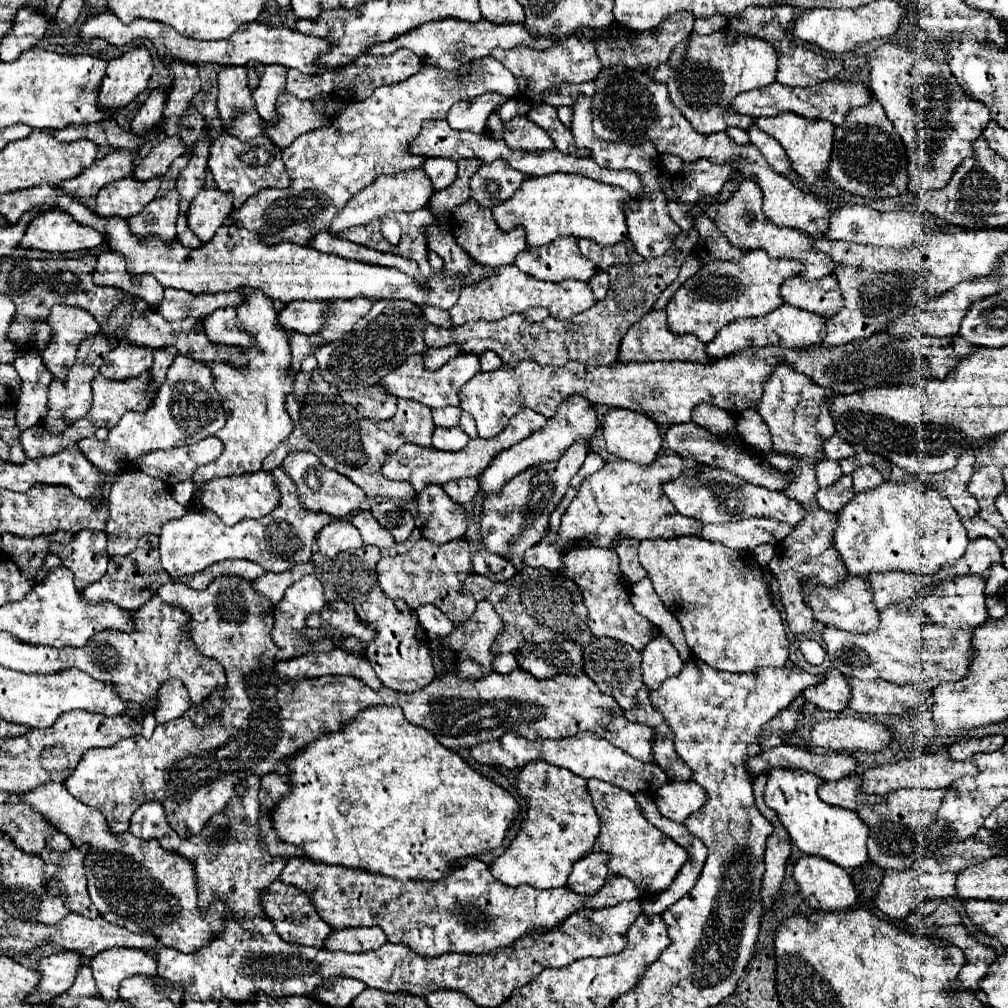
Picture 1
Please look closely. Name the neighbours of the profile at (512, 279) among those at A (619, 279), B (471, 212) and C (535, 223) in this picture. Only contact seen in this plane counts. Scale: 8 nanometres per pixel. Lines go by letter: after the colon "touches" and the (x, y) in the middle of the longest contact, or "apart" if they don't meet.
A: touches (486, 321)
B: touches (503, 265)
C: apart

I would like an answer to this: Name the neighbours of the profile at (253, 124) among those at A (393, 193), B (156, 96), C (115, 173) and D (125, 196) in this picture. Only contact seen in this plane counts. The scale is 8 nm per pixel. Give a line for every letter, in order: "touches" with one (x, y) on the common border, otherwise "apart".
A: apart
B: apart
C: apart
D: apart

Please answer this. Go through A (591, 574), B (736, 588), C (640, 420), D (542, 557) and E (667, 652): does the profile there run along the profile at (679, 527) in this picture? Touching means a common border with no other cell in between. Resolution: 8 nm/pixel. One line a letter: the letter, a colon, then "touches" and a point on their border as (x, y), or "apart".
A: touches (590, 545)
B: touches (668, 538)
C: touches (635, 462)
D: touches (555, 548)
E: apart

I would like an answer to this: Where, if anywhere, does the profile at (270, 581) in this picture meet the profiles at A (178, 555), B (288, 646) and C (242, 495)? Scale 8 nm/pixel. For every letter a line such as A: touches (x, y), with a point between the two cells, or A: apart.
A: touches (287, 569)
B: touches (290, 586)
C: apart

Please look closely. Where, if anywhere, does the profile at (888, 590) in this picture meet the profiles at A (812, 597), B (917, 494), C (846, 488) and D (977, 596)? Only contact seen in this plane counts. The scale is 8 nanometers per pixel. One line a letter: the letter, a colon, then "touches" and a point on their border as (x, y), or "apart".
A: touches (872, 594)
B: touches (881, 571)
C: apart
D: touches (901, 601)

